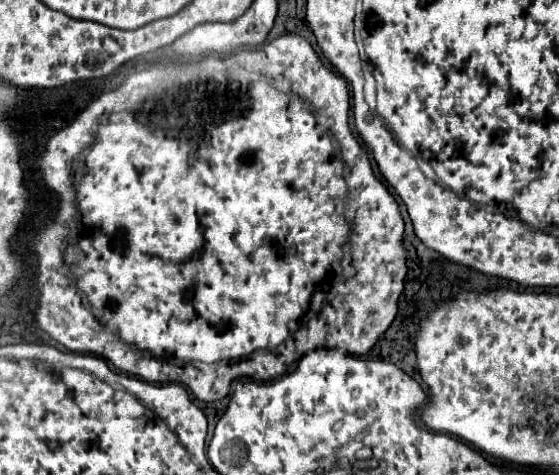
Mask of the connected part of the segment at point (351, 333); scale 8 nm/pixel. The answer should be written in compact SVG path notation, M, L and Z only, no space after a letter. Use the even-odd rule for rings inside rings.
M285 34L285 36L279 36L279 38L275 38L275 40L273 40L273 42L269 42L269 44L265 44L265 45L263 45L263 46L261 46L261 47L259 47L259 48L256 48L256 49L252 49L252 50L249 50L249 49L247 49L247 50L239 50L239 51L237 51L237 52L234 52L234 53L231 53L231 54L229 54L229 55L227 55L227 56L223 56L223 58L222 58L222 57L221 57L221 56L216 56L216 55L215 55L215 54L210 54L210 55L207 55L207 56L205 56L205 57L204 57L204 58L197 58L197 59L194 59L194 58L190 58L190 57L183 57L183 58L169 58L169 60L168 60L168 62L167 62L167 61L162 61L162 59L160 59L160 60L157 60L157 61L153 61L153 62L151 62L151 63L149 63L149 64L147 64L147 68L146 68L146 69L145 69L145 70L143 70L143 71L134 71L134 74L133 74L133 75L130 75L130 76L128 76L128 77L127 77L127 79L121 79L121 77L120 77L120 78L119 78L119 77L118 77L118 79L117 79L117 77L115 77L115 76L116 76L116 75L123 75L123 65L122 65L122 66L121 66L121 67L119 67L119 68L118 68L118 69L117 69L117 70L116 70L116 71L115 71L115 72L113 72L113 73L112 73L112 74L110 74L110 75L109 75L109 76L107 76L107 77L104 77L104 78L101 78L101 79L94 79L94 80L99 80L99 81L100 81L100 80L101 80L101 81L102 81L102 82L103 82L103 81L104 81L104 86L105 86L105 88L104 88L104 90L103 90L103 91L102 91L102 94L101 94L101 96L99 96L99 95L96 95L96 96L95 96L95 97L94 97L94 98L93 98L93 99L92 99L92 100L93 100L93 102L91 102L91 101L89 101L89 104L87 104L87 108L85 108L85 110L83 110L83 112L81 112L81 114L79 114L79 116L77 116L77 118L75 118L75 120L73 120L73 122L71 122L71 124L69 124L69 126L65 126L65 128L61 128L61 130L59 130L59 132L55 132L55 134L53 134L53 136L51 136L51 138L49 138L49 140L47 140L47 144L45 144L45 148L43 148L43 152L41 152L41 154L39 154L39 158L37 158L37 170L39 170L39 176L41 176L41 180L43 180L43 184L45 184L45 186L47 186L47 188L49 188L49 190L53 190L53 192L55 192L55 194L57 194L57 196L59 196L59 210L57 210L57 214L55 214L55 218L53 218L53 220L45 220L45 222L43 222L43 224L41 224L41 226L39 226L39 228L37 228L37 234L33 234L33 236L31 236L31 250L33 250L33 252L35 252L35 254L37 254L37 256L39 256L39 276L37 276L37 288L39 288L39 302L37 302L37 324L39 324L39 328L41 328L41 330L43 330L43 332L47 332L47 334L49 334L49 336L51 336L51 338L53 338L53 340L57 340L57 342L59 342L59 344L63 344L63 346L65 346L65 348L67 348L67 350L71 350L71 352L83 352L83 354L95 354L95 356L99 356L99 358L103 358L103 360L107 360L107 362L111 362L111 364L113 364L113 366L115 366L115 368L117 368L117 370L121 370L121 372L125 372L125 374L129 374L129 376L137 376L137 378L141 378L141 380L145 380L145 382L155 382L155 384L169 384L169 382L177 382L177 384L183 384L183 386L187 386L187 388L189 388L189 390L191 390L191 392L193 392L193 394L195 394L195 396L197 396L197 400L201 400L201 402L217 402L217 400L223 400L223 398L225 398L225 396L227 396L227 394L229 394L229 392L231 392L231 382L233 382L233 380L235 380L235 378L241 378L241 376L247 376L247 378L251 378L251 380L257 380L257 382L269 382L269 380L275 380L275 378L279 378L279 376L283 376L283 374L285 374L285 370L287 370L287 368L289 368L289 366L291 366L291 364L293 364L293 362L297 362L297 360L301 360L301 358L303 358L303 356L305 356L305 352L309 352L309 350L315 350L315 348L343 348L343 350L347 350L347 352L349 352L349 354L365 354L365 352L369 352L369 350L371 350L371 348L373 348L373 346L375 346L375 342L377 342L377 340L379 340L379 338L381 338L381 336L383 336L383 334L385 334L385 330L387 330L387 328L389 328L389 326L391 326L391 322L393 322L393 320L395 320L395 316L397 316L397 300L399 300L399 296L401 296L401 292L403 292L403 284L405 284L405 276L407 276L407 252L405 252L405 246L403 246L403 218L401 218L401 212L399 212L399 204L397 204L397 202L395 202L395 198L393 198L393 194L391 194L391 192L389 192L389 190L387 190L387 186L385 186L385 184L383 184L383 182L379 182L379 180L377 180L377 178L375 178L375 174L373 174L373 168L371 168L371 162L369 162L369 154L367 154L367 150L365 150L365 148L363 148L363 144L361 144L361 142L359 142L359 140L357 140L357 136L355 136L355 134L353 134L353 132L351 132L351 128L349 128L349 92L347 92L347 84L345 84L345 80L343 80L343 78L341 78L341 76L339 76L339 74L335 74L335 72L331 72L331 68L327 68L327 66L325 66L325 64L323 64L323 60L321 60L321 58L319 58L319 54L317 54L317 52L315 52L315 50L313 50L313 46L311 46L311 44L309 44L309 42L307 42L307 40L305 40L305 38L303 38L303 36L297 36L297 34ZM317 120L319 120L319 122L321 122L321 124L323 124L323 126L325 126L325 128L327 128L327 130L331 130L331 134L333 134L333 136L335 136L335 138L337 138L337 142L339 142L339 146L341 146L341 156L343 156L343 160L345 160L345 164L347 164L347 172L345 172L345 178L343 178L343 160L341 160L341 158L339 158L339 156L337 156L337 152L335 152L335 148L333 148L333 142L331 142L331 136L329 136L329 134L327 134L327 130L325 130L325 128L323 128L323 126L321 126L321 124L319 124L319 122L317 122ZM88 148L89 148L89 152L87 152L87 156L85 156L85 172L83 172L83 176L81 176L81 180L79 180L79 182L77 182L77 184L75 184L75 185L74 185L74 177L73 177L73 167L72 167L72 166L73 166L73 164L74 164L74 163L75 163L75 162L77 162L77 161L79 161L79 158L80 158L80 157L79 157L79 156L80 156L80 155L81 155L81 153L82 153L82 152L83 152L83 151L84 151L84 150L86 150L86 149L88 149ZM73 198L75 198L75 200L77 200L77 218L79 218L79 222L77 222L77 248L79 248L79 250L81 250L81 256L77 256L77 260L75 260L75 262L73 262L73 274L75 274L75 280L77 280L77 286L79 286L79 290L81 290L81 292L83 292L83 294L85 294L85 296L87 296L87 302L89 302L89 304L91 304L91 306L93 306L93 308L95 308L95 310L99 310L99 312L101 312L101 322L103 322L103 324L105 324L105 325L103 325L103 324L102 324L102 323L101 323L101 322L100 322L100 321L99 321L99 320L98 320L98 319L97 319L97 318L96 318L96 317L95 317L95 316L93 316L93 314L91 314L91 312L89 312L89 310L87 310L87 308L85 308L85 306L83 306L83 302L81 302L81 296L79 296L79 294L77 294L77 290L75 290L75 288L73 288L73 286L71 286L71 282L69 282L69 278L67 278L67 266L65 266L65 262L63 262L63 234L65 234L65 232L67 232L67 224L69 224L69 220L71 220L71 218L73 218L73 214L75 214L75 200L73 200ZM351 210L353 210L353 212L355 212L355 218L353 218L353 224L355 224L355 232L353 232L353 236L351 236L351 238L349 238L349 230L351 230L351 224L349 224L349 220L351 220ZM347 238L349 238L349 240L351 240L351 244L353 244L353 266L355 266L355 276L353 276L353 278L349 278L349 280L339 280L339 278L341 278L341 274L343 274L343 266L341 266L341 258L343 258L343 244L345 244L345 242L347 242ZM311 312L321 312L321 314L319 314L319 316L315 316L315 320L311 320L311 328L301 328L301 326L303 326L303 324L305 324L305 322L309 322L309 318L313 318L313 316L311 316ZM127 344L131 344L131 346L135 346L135 348L137 348L137 350L141 350L141 352L145 352L145 354L147 354L147 356L155 356L155 358L159 358L159 360L155 360L155 358L141 358L141 356L137 356L137 354L135 354L135 352L133 352L133 350L131 350L131 348L129 348L129 346L127 346ZM173 358L177 358L177 360L179 360L179 361L181 361L181 362L182 362L182 365L180 365L180 366L177 366L177 365L175 365L175 364L173 364L173 363L171 363L171 362L170 362L170 360L173 360Z

